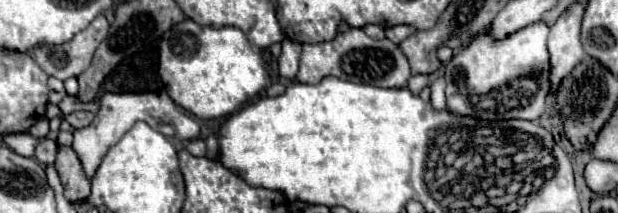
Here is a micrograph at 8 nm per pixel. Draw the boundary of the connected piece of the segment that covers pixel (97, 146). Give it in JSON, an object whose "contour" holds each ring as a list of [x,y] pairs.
{"contour":[[[141,92],[141,94],[103,94],[101,102],[99,102],[99,112],[95,114],[95,120],[81,130],[75,130],[73,136],[73,148],[83,164],[83,170],[87,172],[87,176],[93,176],[97,166],[101,164],[103,154],[107,152],[107,148],[111,148],[111,144],[115,144],[135,122],[147,122],[151,128],[155,128],[157,132],[161,132],[167,138],[177,138],[177,140],[195,140],[199,138],[199,124],[183,114],[175,102],[167,96],[167,92]]]}

